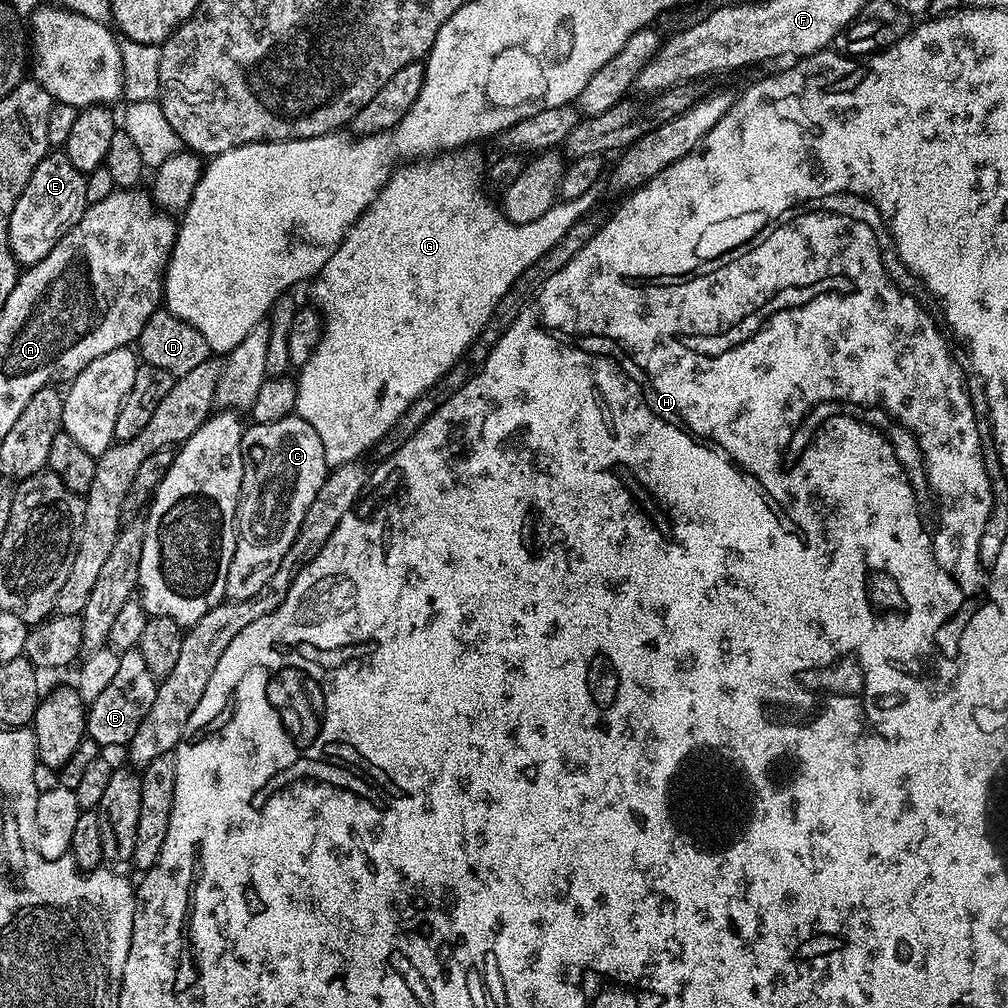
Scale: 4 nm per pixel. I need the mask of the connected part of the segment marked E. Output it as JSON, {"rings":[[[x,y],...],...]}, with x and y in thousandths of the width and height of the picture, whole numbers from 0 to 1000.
{"rings":[[[62,149],[51,150],[34,167],[23,192],[8,214],[8,242],[19,263],[31,265],[37,262],[67,230],[68,223],[78,218],[87,203],[84,198],[85,178]]]}

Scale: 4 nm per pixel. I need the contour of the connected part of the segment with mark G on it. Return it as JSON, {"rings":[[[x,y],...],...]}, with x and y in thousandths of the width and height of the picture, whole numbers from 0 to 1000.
{"rings":[[[452,149],[447,153],[418,157],[394,166],[369,202],[353,217],[353,221],[341,234],[335,248],[331,248],[323,264],[319,264],[319,268],[313,271],[309,279],[311,298],[309,301],[319,314],[321,329],[317,332],[317,338],[310,354],[297,366],[298,373],[296,372],[294,377],[293,412],[300,414],[308,423],[312,423],[312,431],[315,431],[315,435],[319,437],[319,446],[323,450],[326,465],[334,464],[337,460],[345,460],[348,456],[357,456],[364,444],[365,447],[372,445],[373,439],[400,415],[405,404],[420,389],[427,388],[431,382],[437,380],[450,362],[461,356],[464,345],[482,323],[486,312],[490,312],[490,304],[498,300],[498,292],[502,292],[502,288],[510,284],[512,277],[526,264],[530,264],[530,260],[534,260],[534,256],[538,256],[538,252],[542,252],[542,248],[546,248],[546,244],[550,244],[550,240],[554,240],[554,236],[558,236],[558,232],[562,232],[562,228],[569,224],[569,220],[580,217],[595,194],[596,188],[590,185],[573,193],[573,196],[549,202],[547,208],[530,220],[511,222],[504,218],[493,203],[492,206],[488,203],[489,195],[478,186],[478,167],[475,167],[462,152],[460,149]]]}

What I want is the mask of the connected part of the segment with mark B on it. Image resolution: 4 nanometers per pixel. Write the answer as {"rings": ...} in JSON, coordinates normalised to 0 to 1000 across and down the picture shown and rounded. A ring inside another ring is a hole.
{"rings":[[[138,642],[118,648],[118,653],[117,666],[113,668],[109,681],[105,681],[105,685],[101,685],[101,688],[90,694],[85,702],[86,733],[92,734],[104,743],[111,742],[114,738],[126,740],[133,732],[133,728],[137,728],[141,712],[145,712],[149,700],[153,700],[157,682],[157,676],[145,661]]]}

